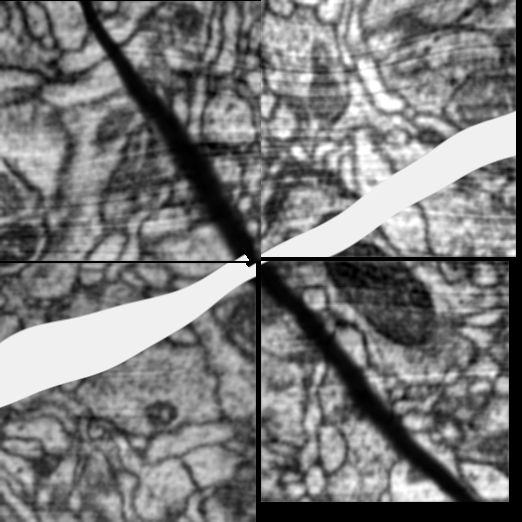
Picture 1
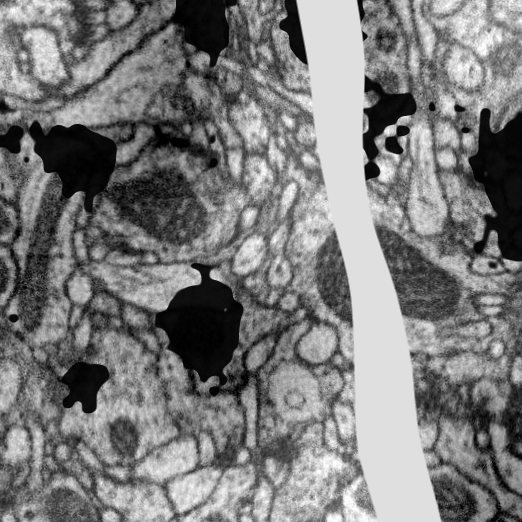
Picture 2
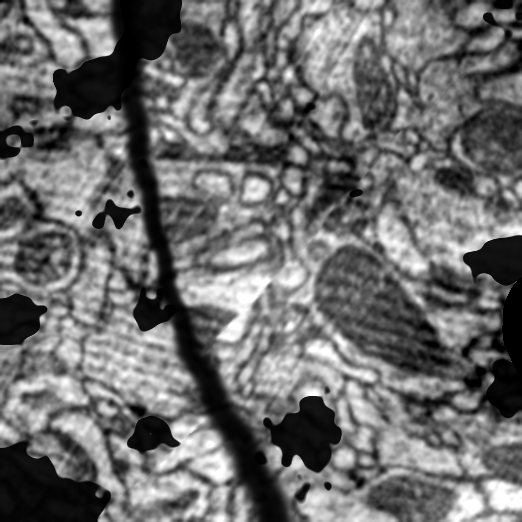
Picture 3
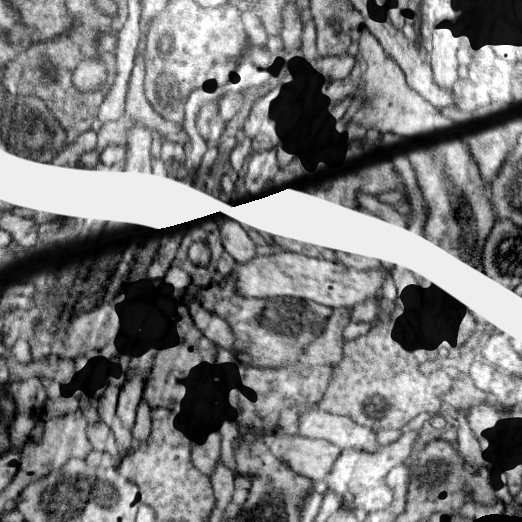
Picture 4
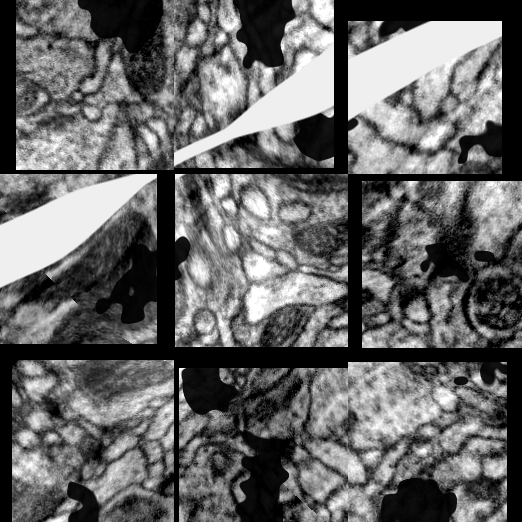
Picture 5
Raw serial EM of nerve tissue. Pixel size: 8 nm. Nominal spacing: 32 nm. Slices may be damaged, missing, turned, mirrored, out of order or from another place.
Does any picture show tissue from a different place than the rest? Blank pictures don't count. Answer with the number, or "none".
none

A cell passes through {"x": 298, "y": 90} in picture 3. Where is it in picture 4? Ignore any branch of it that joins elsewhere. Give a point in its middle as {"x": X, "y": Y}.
{"x": 232, "y": 104}

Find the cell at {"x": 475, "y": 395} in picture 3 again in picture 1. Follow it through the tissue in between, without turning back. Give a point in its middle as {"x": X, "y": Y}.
{"x": 458, "y": 389}

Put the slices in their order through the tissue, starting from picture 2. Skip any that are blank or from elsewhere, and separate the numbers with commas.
2, 4, 1, 5, 3

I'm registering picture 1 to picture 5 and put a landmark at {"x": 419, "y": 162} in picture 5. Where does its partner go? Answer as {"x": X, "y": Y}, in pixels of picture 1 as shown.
{"x": 86, "y": 82}

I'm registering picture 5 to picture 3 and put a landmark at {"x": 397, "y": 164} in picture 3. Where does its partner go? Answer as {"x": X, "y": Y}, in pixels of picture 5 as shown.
{"x": 111, "y": 113}

